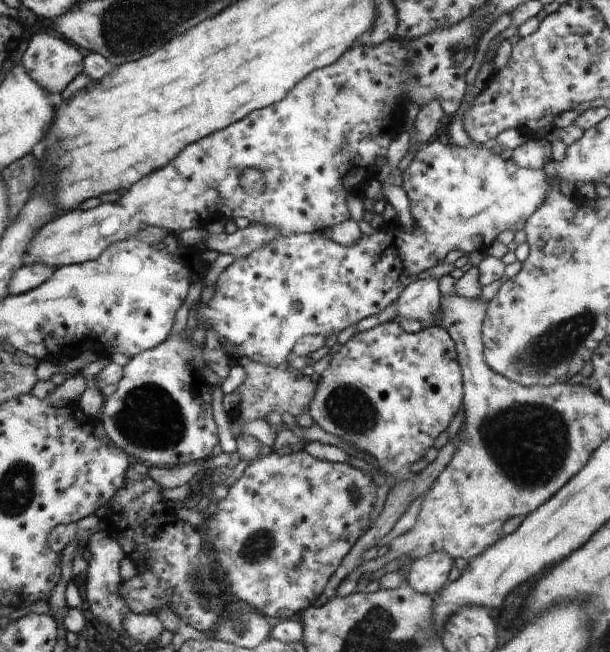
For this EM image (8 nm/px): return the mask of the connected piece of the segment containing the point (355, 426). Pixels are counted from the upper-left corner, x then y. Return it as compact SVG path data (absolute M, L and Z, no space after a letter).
M386 321L370 330L356 333L332 356L328 367L320 374L314 398L308 408L310 410L308 415L322 430L326 430L332 436L337 436L344 442L350 442L358 451L370 454L374 460L374 464L371 464L372 468L376 469L374 472L384 474L386 477L392 476L392 478L396 478L396 483L402 482L402 480L411 480L415 476L414 472L410 470L412 463L424 458L428 449L435 444L434 440L446 431L454 415L463 406L464 391L460 370L461 364L458 362L456 344L444 328L440 326L426 327L415 334L408 334L396 322Z

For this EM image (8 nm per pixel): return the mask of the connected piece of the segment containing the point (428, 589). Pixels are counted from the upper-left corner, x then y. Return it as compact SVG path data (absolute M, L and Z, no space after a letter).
M444 551L418 557L410 566L406 583L420 594L434 594L446 584L454 560Z

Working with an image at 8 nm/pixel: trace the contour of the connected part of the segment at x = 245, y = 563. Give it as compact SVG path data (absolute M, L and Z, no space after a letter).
M305 450L292 452L291 454L270 453L258 460L254 460L250 466L246 466L242 476L229 486L229 491L223 500L209 502L210 516L206 520L206 525L202 525L204 536L210 544L212 554L220 558L220 566L226 570L228 580L230 580L232 600L234 603L243 600L244 603L256 608L273 621L288 621L294 614L302 613L306 608L312 605L322 594L322 591L328 584L331 577L343 558L352 550L354 543L366 532L370 526L370 514L372 514L374 503L376 502L376 489L374 481L364 471L355 468L348 463L332 463L327 460L316 460L312 458Z

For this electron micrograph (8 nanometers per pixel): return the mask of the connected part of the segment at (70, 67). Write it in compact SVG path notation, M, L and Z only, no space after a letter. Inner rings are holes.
M45 33L32 34L28 38L28 47L22 56L21 65L38 84L42 85L42 88L46 89L48 94L58 98L66 86L83 72L84 54L79 47L64 38L56 38Z

